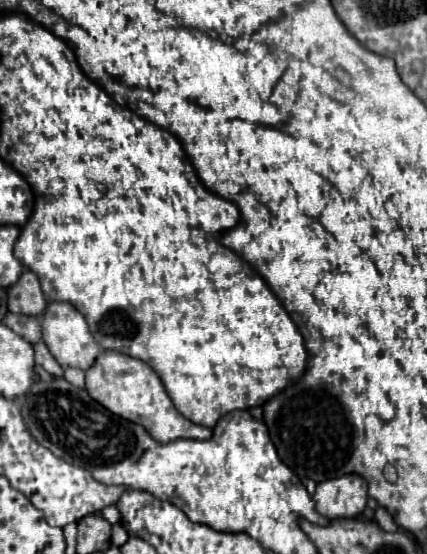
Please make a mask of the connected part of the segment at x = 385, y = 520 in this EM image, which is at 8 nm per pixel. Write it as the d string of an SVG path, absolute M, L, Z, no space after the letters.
M376 508L376 522L380 524L380 528L384 528L384 530L388 530L388 532L396 532L398 530L398 524L394 522L394 518L392 518L392 514L388 514L388 510L384 510L384 508Z

